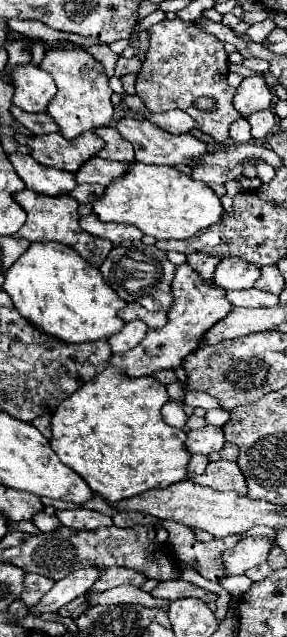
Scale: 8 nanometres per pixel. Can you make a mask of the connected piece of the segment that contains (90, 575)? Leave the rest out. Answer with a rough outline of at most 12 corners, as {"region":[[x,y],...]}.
{"region":[[104,567],[76,569],[38,601],[30,613],[58,611],[86,595]]}

